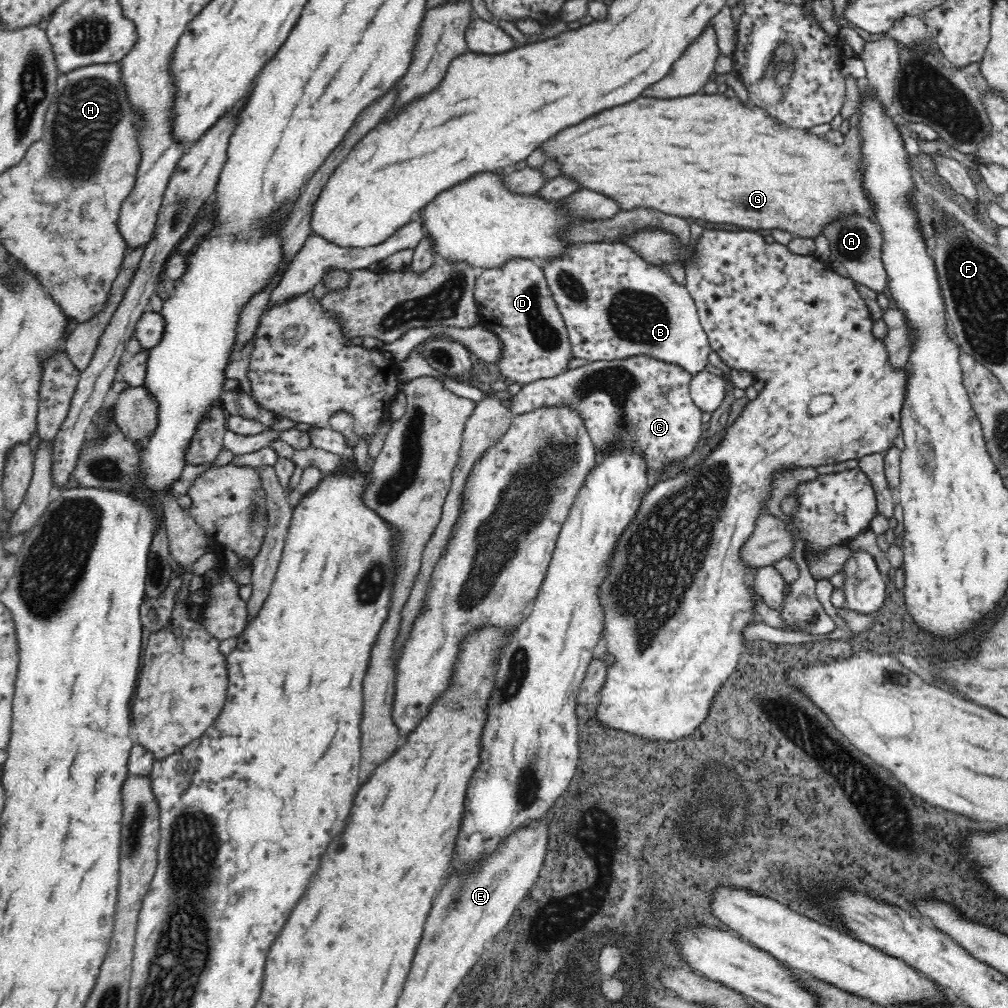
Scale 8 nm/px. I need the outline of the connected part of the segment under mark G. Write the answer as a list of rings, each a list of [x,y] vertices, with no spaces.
[[[698,92],[690,96],[678,98],[652,98],[651,96],[640,95],[638,98],[624,104],[616,106],[610,110],[604,110],[586,122],[580,122],[576,126],[570,126],[566,130],[560,130],[560,134],[554,134],[548,138],[548,142],[540,144],[540,150],[546,157],[546,161],[556,161],[558,163],[558,174],[560,177],[572,179],[578,188],[592,190],[602,193],[605,197],[616,201],[618,210],[629,211],[634,209],[654,209],[661,213],[682,217],[682,218],[700,218],[706,222],[714,224],[736,224],[736,226],[748,226],[751,230],[760,228],[779,228],[794,236],[802,238],[814,238],[822,234],[824,224],[842,218],[852,212],[866,214],[868,218],[874,220],[874,206],[870,204],[870,199],[862,187],[862,181],[854,178],[854,174],[860,170],[860,164],[850,162],[846,156],[844,145],[830,145],[826,139],[816,134],[808,133],[803,129],[792,127],[778,127],[770,121],[770,115],[760,107],[752,104],[741,103],[734,98],[728,98],[723,94],[708,95],[704,92]]]

